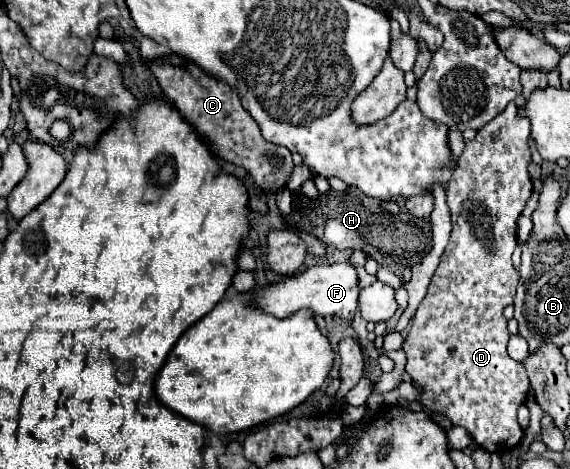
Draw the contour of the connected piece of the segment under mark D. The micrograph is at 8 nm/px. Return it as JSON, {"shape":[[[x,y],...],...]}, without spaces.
{"shape":[[[511,101],[501,115],[487,123],[487,127],[479,129],[473,141],[467,141],[451,185],[447,185],[447,205],[453,223],[451,239],[403,343],[407,353],[405,371],[411,375],[413,385],[421,389],[421,409],[447,415],[453,425],[467,429],[467,433],[489,453],[509,453],[521,443],[523,429],[517,423],[517,409],[525,403],[531,389],[523,363],[513,361],[507,355],[509,331],[507,319],[503,317],[503,309],[513,303],[515,287],[519,283],[519,271],[511,263],[511,253],[517,245],[517,217],[533,189],[527,171],[531,161],[527,145],[529,133],[529,119],[521,117],[517,103]]]}

